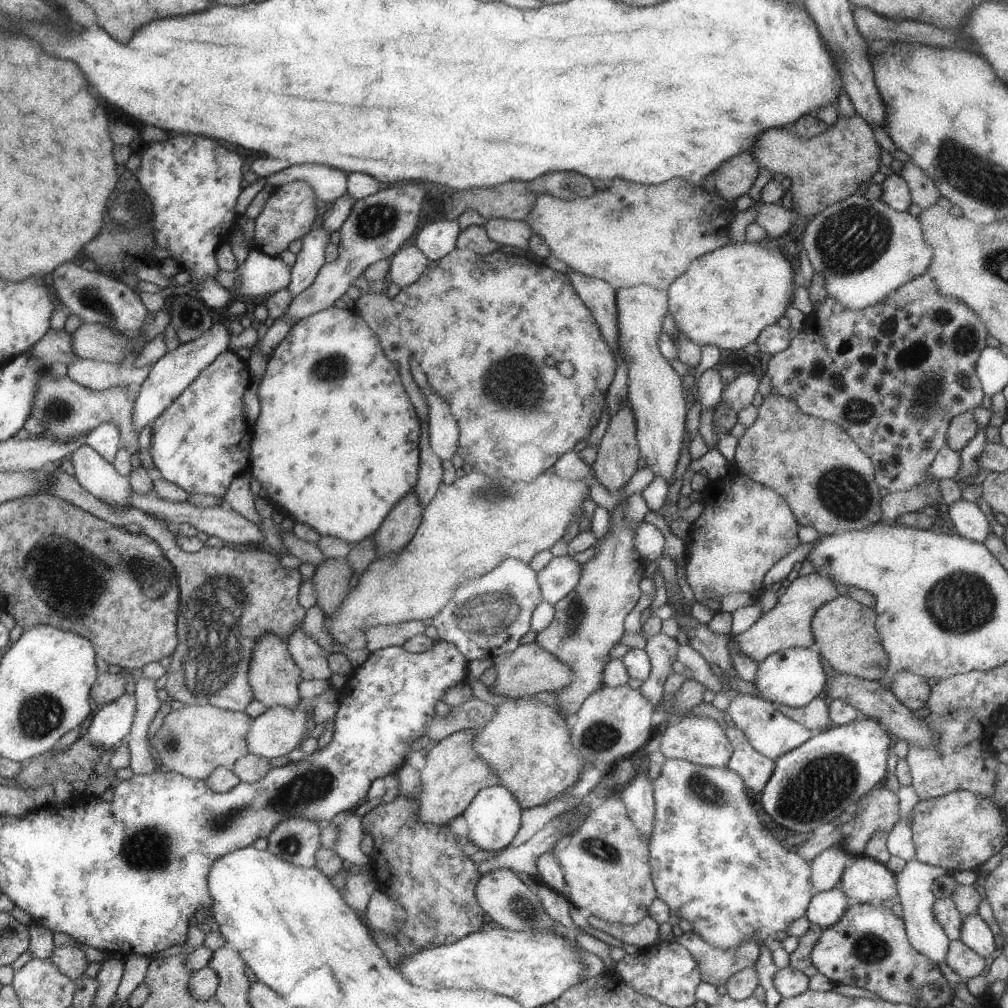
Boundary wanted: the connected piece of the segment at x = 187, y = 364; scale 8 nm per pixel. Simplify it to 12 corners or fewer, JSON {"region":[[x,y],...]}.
{"region":[[225,321],[180,344],[140,378],[141,432],[228,349]]}

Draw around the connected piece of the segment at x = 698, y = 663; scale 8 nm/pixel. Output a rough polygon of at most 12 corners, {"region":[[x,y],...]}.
{"region":[[689,643],[678,645],[676,658],[688,668],[690,679],[715,695],[722,682],[709,662]]}

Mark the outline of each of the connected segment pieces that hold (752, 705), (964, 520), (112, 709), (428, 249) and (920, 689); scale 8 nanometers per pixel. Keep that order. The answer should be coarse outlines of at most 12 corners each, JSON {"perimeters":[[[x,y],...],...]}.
{"perimeters":[[[732,692],[727,718],[772,760],[821,731],[775,703]],[[961,498],[949,506],[958,534],[983,543],[992,532],[986,514]],[[136,694],[98,711],[87,732],[92,746],[112,750],[128,741]],[[458,219],[434,220],[414,234],[428,260],[457,247]],[[906,670],[894,674],[890,688],[913,711],[931,694],[922,676]]]}

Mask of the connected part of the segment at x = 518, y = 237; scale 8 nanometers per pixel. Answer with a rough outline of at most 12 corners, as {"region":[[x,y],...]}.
{"region":[[498,217],[484,227],[500,246],[530,254],[534,232],[526,221]]}

